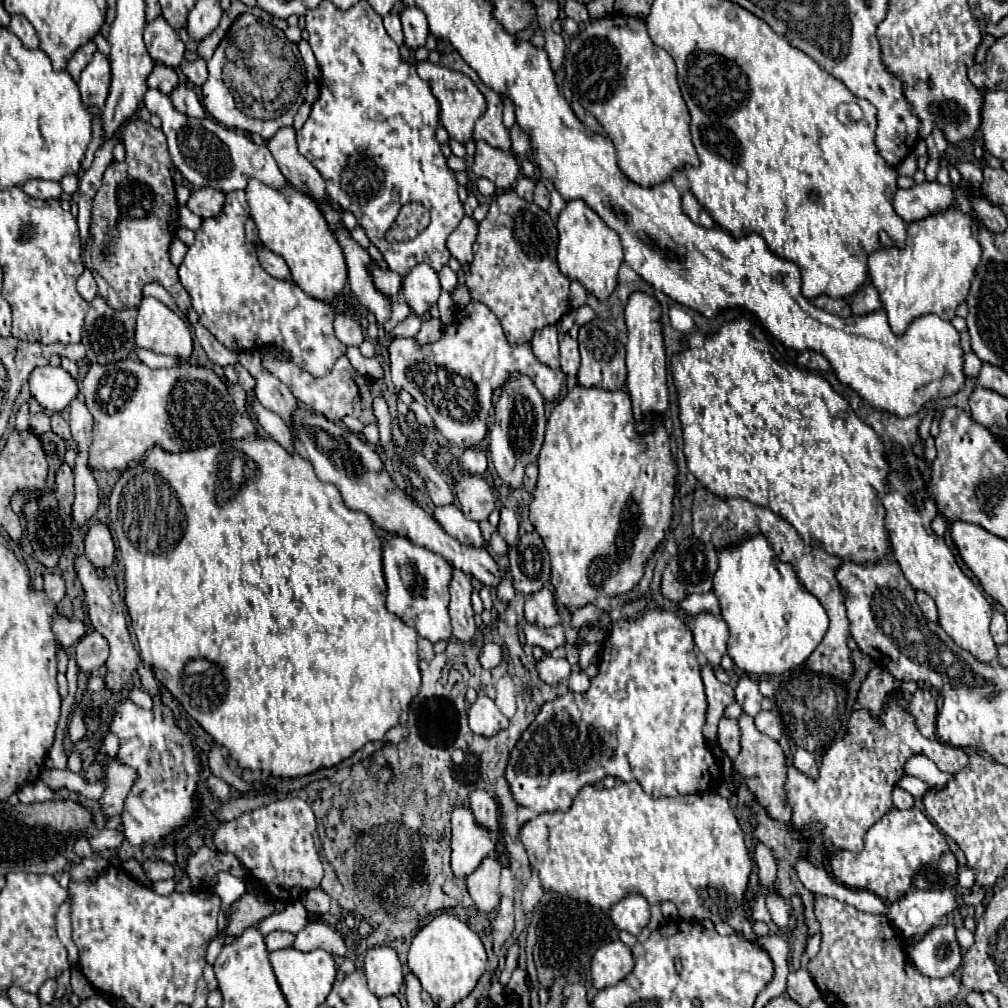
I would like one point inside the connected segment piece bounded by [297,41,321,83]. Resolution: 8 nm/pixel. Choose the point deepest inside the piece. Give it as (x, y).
(311, 65)

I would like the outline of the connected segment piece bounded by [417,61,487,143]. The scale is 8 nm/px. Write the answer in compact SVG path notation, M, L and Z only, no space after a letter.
M423 61L423 63L417 63L417 75L421 79L425 79L435 95L435 99L439 101L439 121L441 125L447 129L447 133L457 139L459 143L467 143L471 141L471 133L473 133L473 125L475 121L483 115L483 111L487 109L487 103L485 103L485 97L481 95L481 91L475 87L475 83L465 77L463 73L457 73L453 69L447 69L447 67L441 67L441 65L433 65L429 61Z

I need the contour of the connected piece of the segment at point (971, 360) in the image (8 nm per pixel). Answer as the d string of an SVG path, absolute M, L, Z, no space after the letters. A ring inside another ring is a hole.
M974 352L964 354L963 371L966 376L976 377L978 376L983 363L977 357Z

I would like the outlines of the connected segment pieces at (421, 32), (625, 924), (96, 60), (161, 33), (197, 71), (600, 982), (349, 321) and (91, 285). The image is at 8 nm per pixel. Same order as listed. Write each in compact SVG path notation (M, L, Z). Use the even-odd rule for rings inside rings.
M407 7L401 13L401 23L403 23L403 33L405 33L405 43L415 51L425 45L429 37L429 27L423 11L417 7Z
M627 895L611 909L611 921L619 931L639 935L641 929L649 923L649 903L641 895Z
M97 51L93 59L87 63L87 67L83 69L79 79L79 91L83 103L87 103L93 109L101 109L105 105L109 83L111 83L109 71L111 71L109 59Z
M157 17L145 25L145 45L149 55L157 63L175 69L183 61L185 45L163 17Z
M197 59L193 63L185 63L183 65L183 73L185 73L185 77L191 83L195 83L197 87L201 87L205 83L205 79L207 79L207 65L205 65L203 59Z
M621 939L601 945L593 955L591 981L597 989L619 983L629 971L633 971L633 953Z
M335 315L335 337L347 347L359 347L363 343L363 331L349 315Z
M85 269L83 275L77 279L77 291L79 291L79 295L81 295L87 303L91 303L91 299L97 295L95 279L93 279L93 275L91 275L87 269Z

